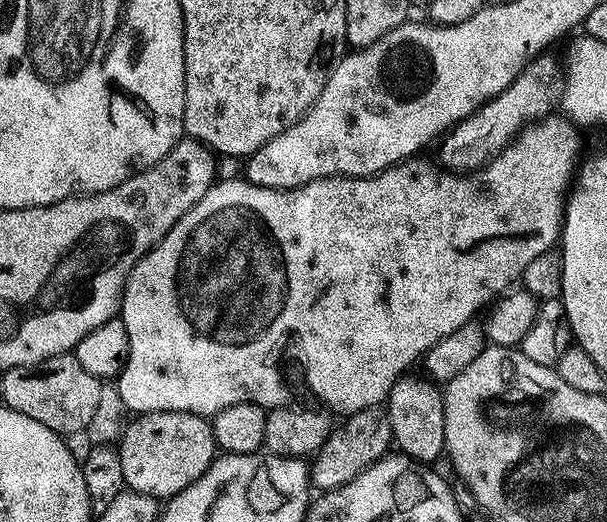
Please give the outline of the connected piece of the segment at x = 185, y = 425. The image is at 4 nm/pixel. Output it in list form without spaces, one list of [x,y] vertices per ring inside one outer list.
[[[142,413],[132,419],[119,438],[122,475],[128,488],[168,499],[195,483],[213,464],[219,446],[206,418],[193,413]]]

